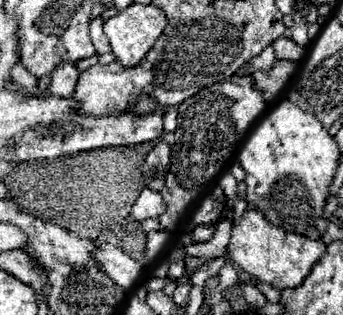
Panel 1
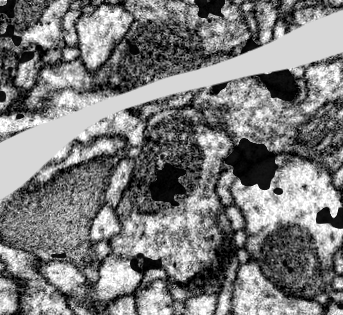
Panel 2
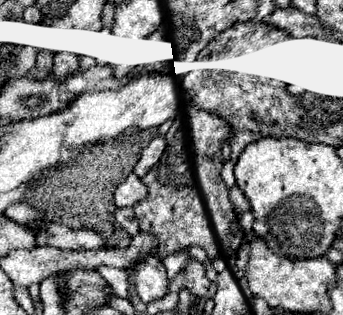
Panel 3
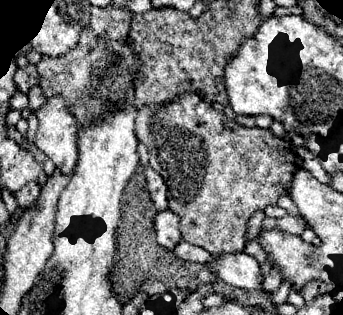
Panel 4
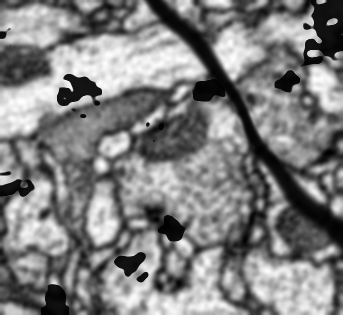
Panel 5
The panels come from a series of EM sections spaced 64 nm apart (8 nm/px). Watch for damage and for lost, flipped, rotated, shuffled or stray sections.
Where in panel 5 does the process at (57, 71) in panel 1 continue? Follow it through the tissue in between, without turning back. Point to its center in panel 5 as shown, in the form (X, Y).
(85, 1)

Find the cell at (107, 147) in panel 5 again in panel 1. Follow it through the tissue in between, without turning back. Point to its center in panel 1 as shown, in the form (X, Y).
(149, 205)

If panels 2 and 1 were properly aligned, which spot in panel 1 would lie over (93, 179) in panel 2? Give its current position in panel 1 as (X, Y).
(131, 158)

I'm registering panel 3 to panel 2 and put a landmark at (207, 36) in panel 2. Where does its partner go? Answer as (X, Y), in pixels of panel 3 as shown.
(209, 20)

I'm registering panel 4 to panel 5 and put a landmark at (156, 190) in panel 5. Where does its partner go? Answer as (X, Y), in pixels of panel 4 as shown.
(224, 211)

